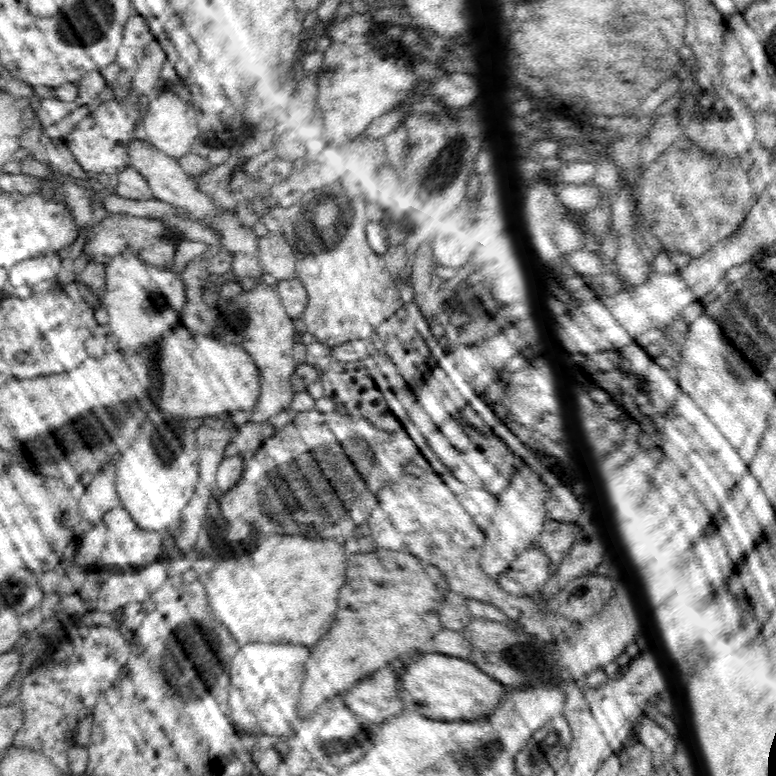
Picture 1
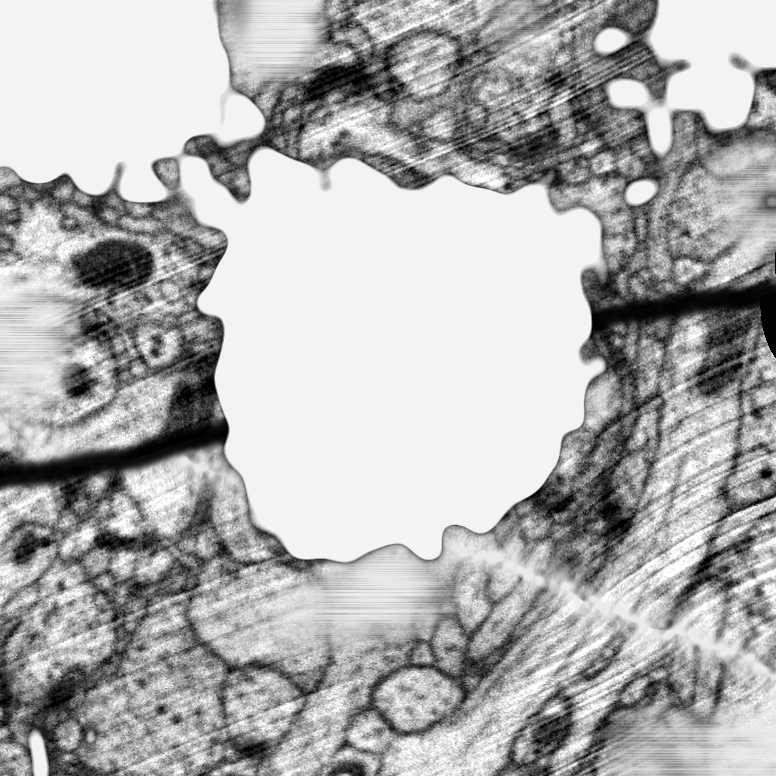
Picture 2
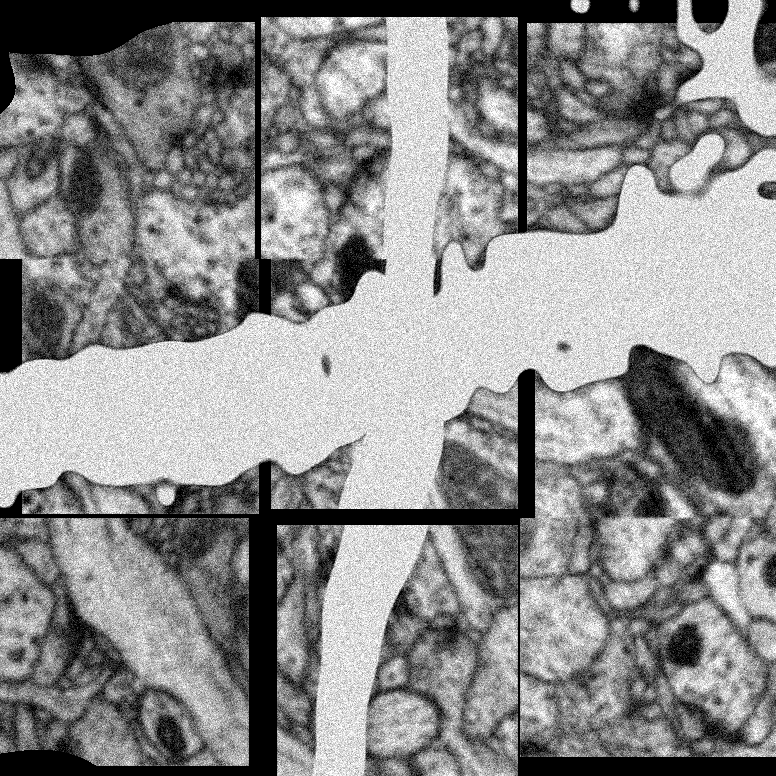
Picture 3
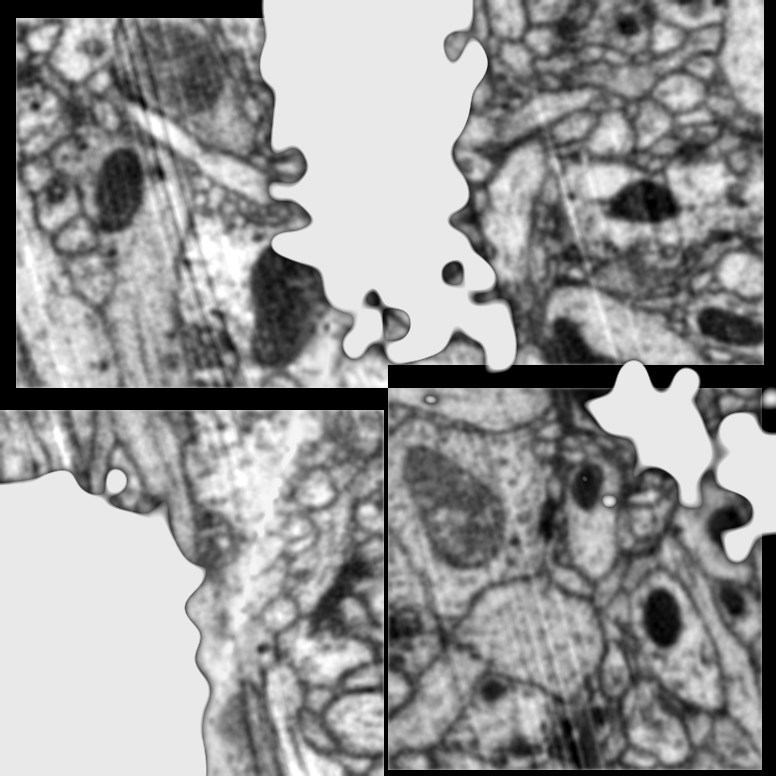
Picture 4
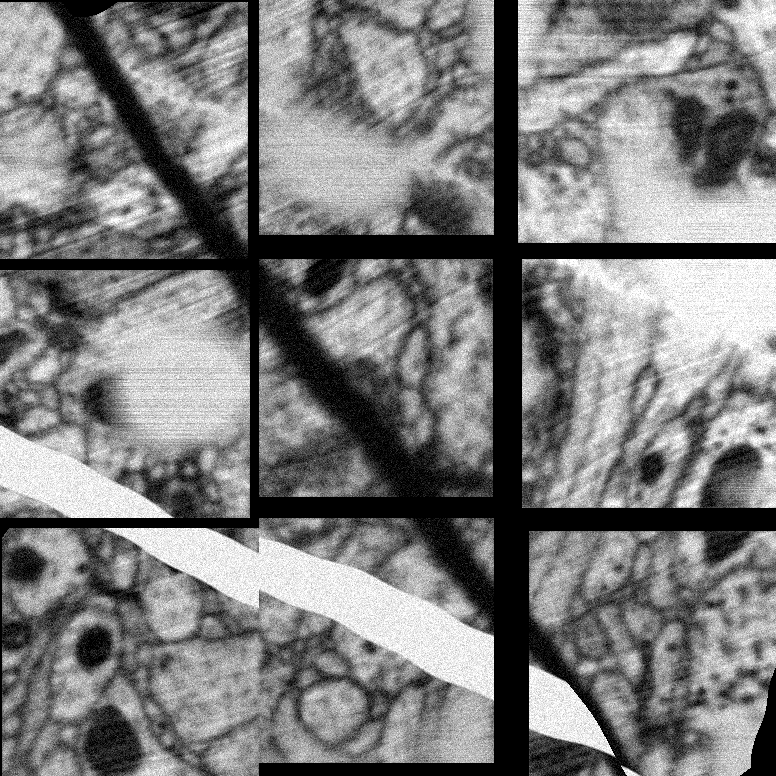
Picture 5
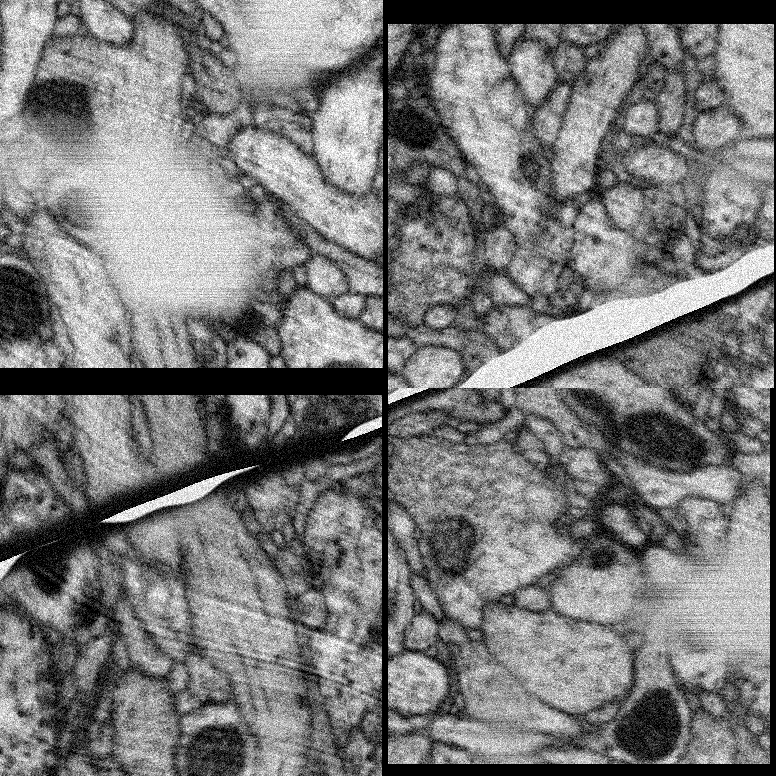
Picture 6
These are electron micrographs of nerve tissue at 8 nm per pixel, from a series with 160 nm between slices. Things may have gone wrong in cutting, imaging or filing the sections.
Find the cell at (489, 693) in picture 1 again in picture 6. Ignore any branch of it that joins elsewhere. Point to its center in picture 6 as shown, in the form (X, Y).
(412, 682)

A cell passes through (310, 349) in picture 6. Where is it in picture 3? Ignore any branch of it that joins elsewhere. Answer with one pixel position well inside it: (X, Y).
(586, 419)

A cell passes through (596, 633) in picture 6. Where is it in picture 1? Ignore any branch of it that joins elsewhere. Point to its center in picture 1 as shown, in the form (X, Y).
(277, 591)

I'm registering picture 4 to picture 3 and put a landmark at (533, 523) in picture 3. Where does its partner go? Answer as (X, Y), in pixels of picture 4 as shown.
(506, 512)

